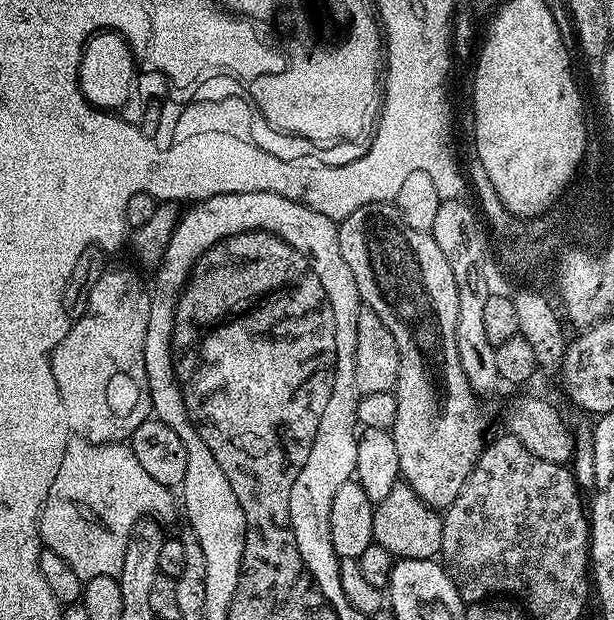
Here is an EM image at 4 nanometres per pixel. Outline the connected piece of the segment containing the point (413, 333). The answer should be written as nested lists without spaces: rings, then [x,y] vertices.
[[[391,202],[362,205],[362,209],[354,209],[354,213],[350,213],[350,217],[339,220],[338,245],[346,265],[350,265],[350,273],[354,273],[354,281],[358,285],[361,304],[371,309],[374,313],[378,313],[378,317],[382,317],[382,325],[386,325],[386,329],[390,329],[390,334],[394,337],[394,345],[398,345],[400,368],[398,369],[398,381],[394,392],[396,397],[396,416],[394,417],[394,425],[390,430],[394,437],[394,445],[398,449],[400,479],[408,483],[410,489],[414,489],[414,493],[418,493],[418,497],[422,497],[422,501],[426,501],[428,507],[446,509],[452,504],[454,497],[458,497],[458,493],[462,493],[462,485],[466,481],[466,477],[470,477],[470,473],[474,469],[481,451],[486,446],[484,430],[488,427],[488,419],[484,416],[483,409],[476,407],[478,396],[472,390],[470,381],[466,381],[466,375],[462,373],[462,361],[458,361],[458,345],[456,344],[458,285],[454,285],[454,272],[450,270],[450,264],[446,262],[442,249],[438,249],[438,245],[432,239],[431,234],[418,229],[410,229],[410,225],[406,225],[401,221],[399,213],[397,213],[395,206]]]

